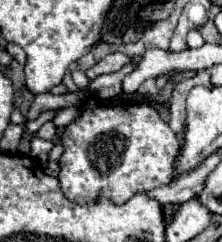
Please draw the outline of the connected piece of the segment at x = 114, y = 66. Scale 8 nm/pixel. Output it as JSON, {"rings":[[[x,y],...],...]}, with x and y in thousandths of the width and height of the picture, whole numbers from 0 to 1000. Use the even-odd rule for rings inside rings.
{"rings":[[[495,219],[477,227],[459,252],[441,252],[423,277],[405,277],[387,293],[396,326],[432,326],[441,310],[468,310],[468,302],[505,302],[505,293],[532,293],[550,269],[568,269],[586,252],[586,236],[568,236],[559,219]]]}

